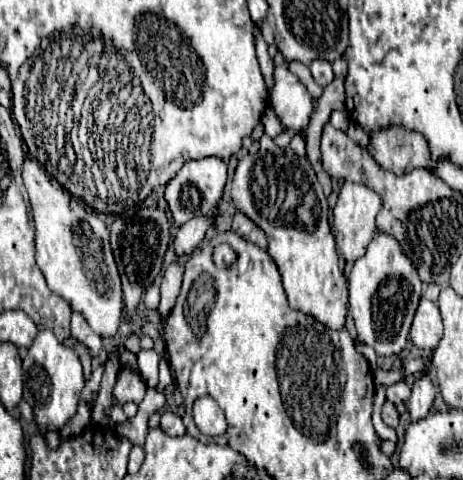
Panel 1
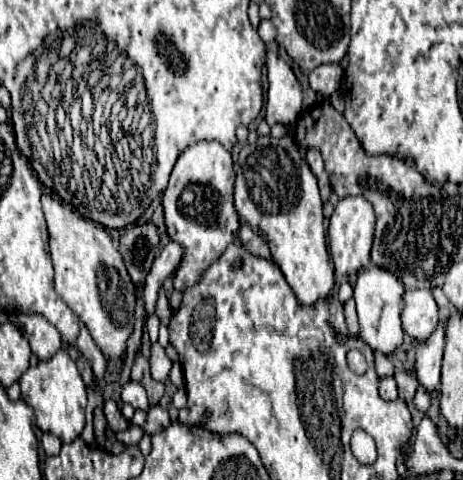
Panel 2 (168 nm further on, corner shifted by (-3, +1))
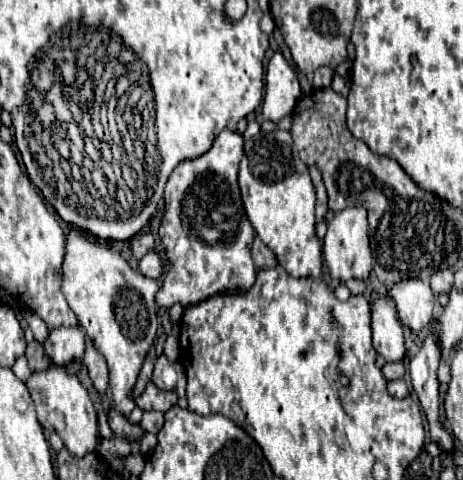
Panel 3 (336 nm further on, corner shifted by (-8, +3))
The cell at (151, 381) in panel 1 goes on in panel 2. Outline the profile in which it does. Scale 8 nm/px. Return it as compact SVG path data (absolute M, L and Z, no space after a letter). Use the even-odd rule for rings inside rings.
M155 343L151 347L151 375L159 381L165 381L169 377L169 369L171 369L171 361L165 355L165 349L159 343Z

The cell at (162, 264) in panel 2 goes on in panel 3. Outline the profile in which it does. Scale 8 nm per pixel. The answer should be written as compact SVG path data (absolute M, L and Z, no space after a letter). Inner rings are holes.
M152 249L152 251L148 251L142 259L140 259L140 273L142 275L146 275L146 277L150 277L150 279L160 279L162 277L162 273L164 273L164 259L160 257L160 253L156 251L156 249Z

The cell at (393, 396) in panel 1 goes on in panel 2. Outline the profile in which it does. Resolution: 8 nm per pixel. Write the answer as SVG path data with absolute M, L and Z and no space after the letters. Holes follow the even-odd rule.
M381 377L381 381L379 381L379 395L385 401L397 399L397 383L395 383L393 377Z

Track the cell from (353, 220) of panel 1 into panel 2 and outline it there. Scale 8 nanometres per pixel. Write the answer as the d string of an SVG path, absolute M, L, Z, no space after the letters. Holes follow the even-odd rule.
M363 195L343 197L337 203L337 207L329 219L329 229L327 229L329 253L331 253L337 275L351 275L369 265L373 231L375 231L375 213L373 213L371 203Z

